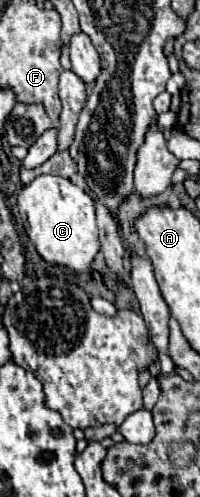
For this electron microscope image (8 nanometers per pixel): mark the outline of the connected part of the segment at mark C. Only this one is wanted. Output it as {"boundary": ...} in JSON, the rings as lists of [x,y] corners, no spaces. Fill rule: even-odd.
{"boundary":[[[43,174],[21,188],[17,194],[17,208],[29,240],[45,262],[67,266],[73,272],[89,270],[99,252],[99,234],[95,224],[95,202],[85,190],[67,178]]]}

